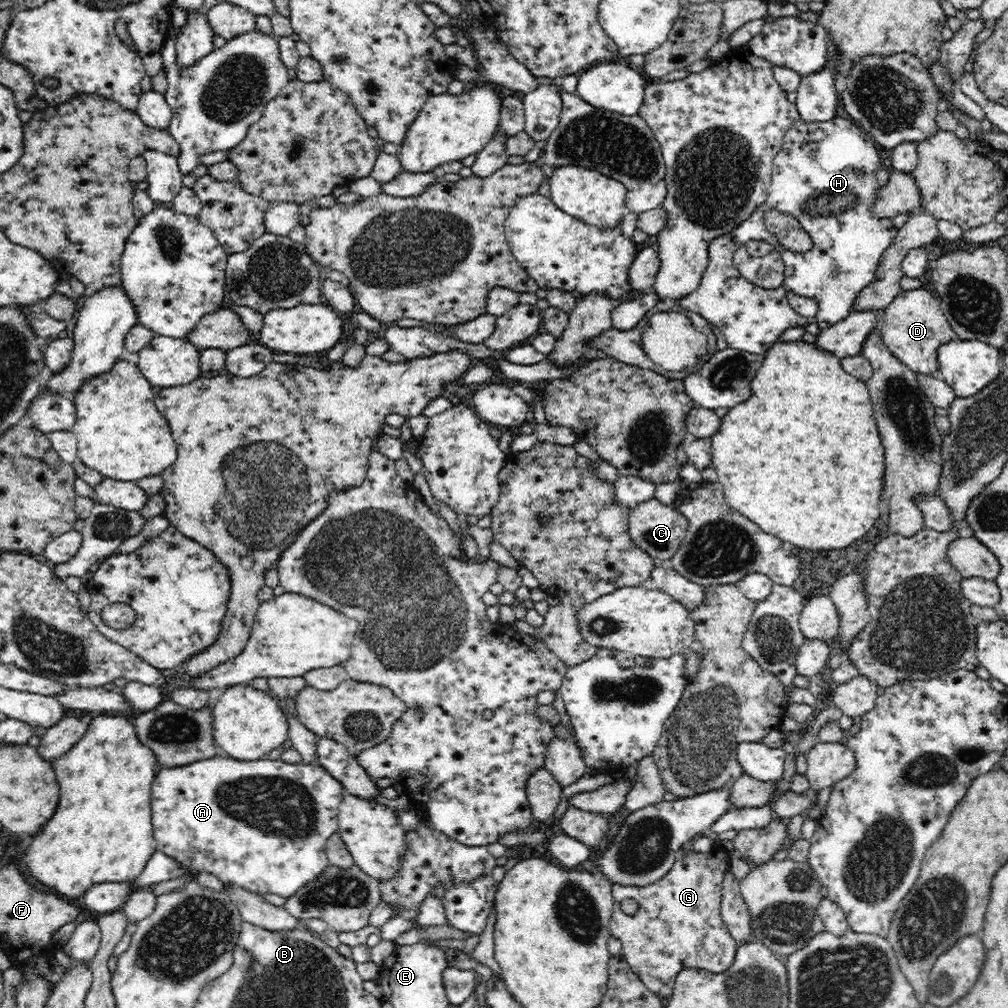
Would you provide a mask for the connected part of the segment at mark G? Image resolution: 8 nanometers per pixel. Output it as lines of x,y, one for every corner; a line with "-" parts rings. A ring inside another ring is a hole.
688,846
685,850
666,876
652,884
612,886
611,935
621,942
622,954
641,981
664,1000
674,992
676,975
683,968
725,971
738,950
738,943
721,915
721,884
729,870
730,854
718,846
706,853
696,853
-
625,898
638,902
635,914
628,915
620,909

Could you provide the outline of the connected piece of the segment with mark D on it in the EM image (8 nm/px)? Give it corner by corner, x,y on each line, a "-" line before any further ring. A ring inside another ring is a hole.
924,288
900,291
894,301
884,310
884,322
878,331
890,352
910,371
916,374
934,376
939,374
938,347
956,333
941,310
939,298

